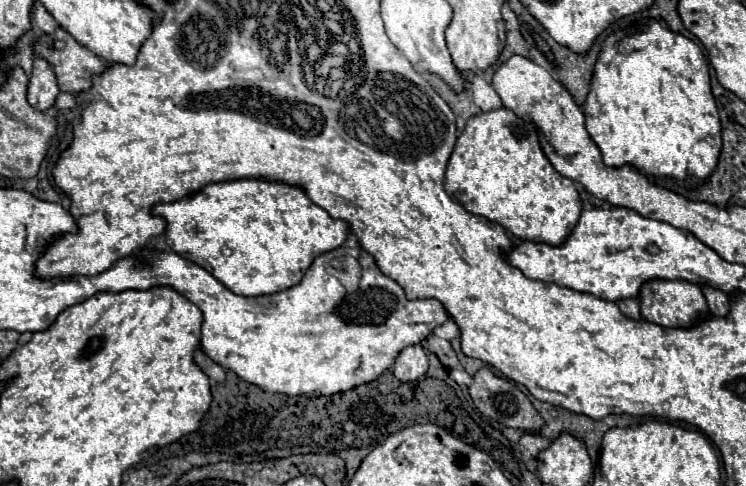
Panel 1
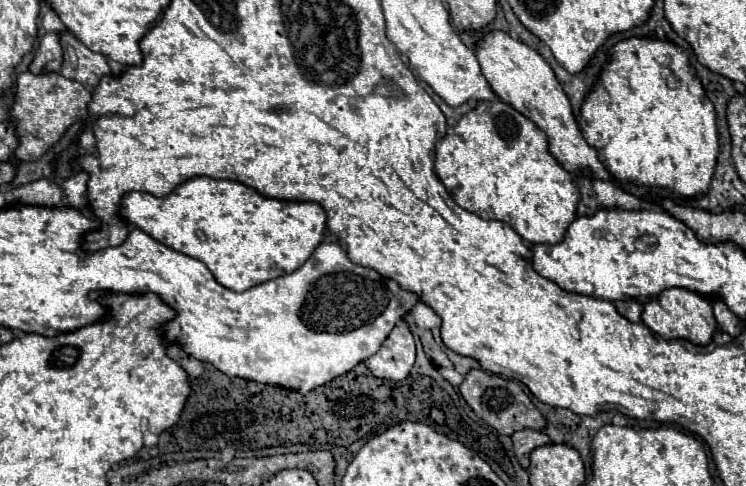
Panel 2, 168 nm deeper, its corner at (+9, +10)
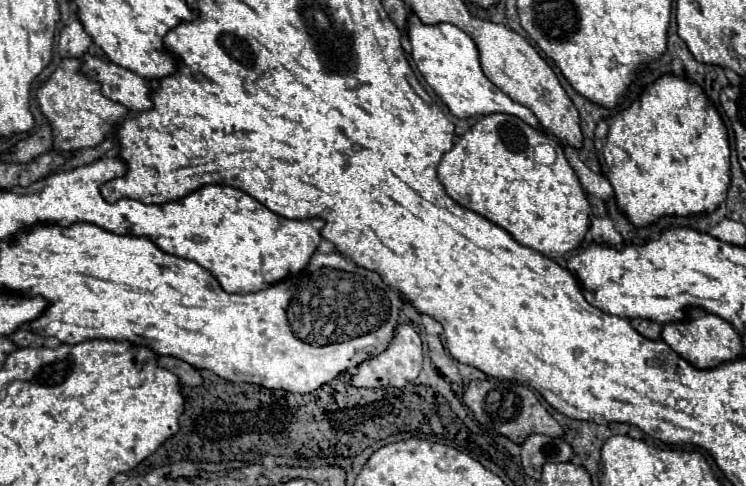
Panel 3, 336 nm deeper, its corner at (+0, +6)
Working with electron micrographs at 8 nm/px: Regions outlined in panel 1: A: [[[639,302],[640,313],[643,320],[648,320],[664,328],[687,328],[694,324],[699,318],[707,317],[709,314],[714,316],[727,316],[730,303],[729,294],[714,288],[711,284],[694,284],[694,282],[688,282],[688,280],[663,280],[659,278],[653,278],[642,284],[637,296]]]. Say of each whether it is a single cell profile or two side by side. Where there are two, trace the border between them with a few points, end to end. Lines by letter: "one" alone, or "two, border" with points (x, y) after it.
A: two, border (700, 285), (699, 288), (709, 313)

